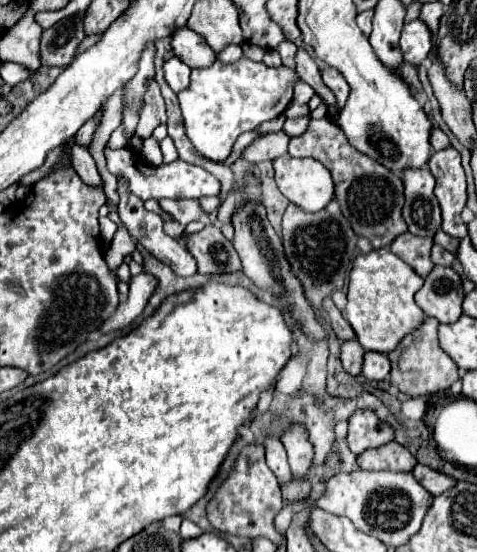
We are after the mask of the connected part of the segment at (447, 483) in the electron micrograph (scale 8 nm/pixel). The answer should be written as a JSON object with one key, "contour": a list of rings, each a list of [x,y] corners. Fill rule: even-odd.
{"contour":[[[414,465],[412,469],[412,475],[416,477],[416,481],[430,493],[430,495],[442,495],[444,491],[448,491],[450,487],[454,487],[456,479],[440,473],[440,471],[434,471],[426,465]]]}

